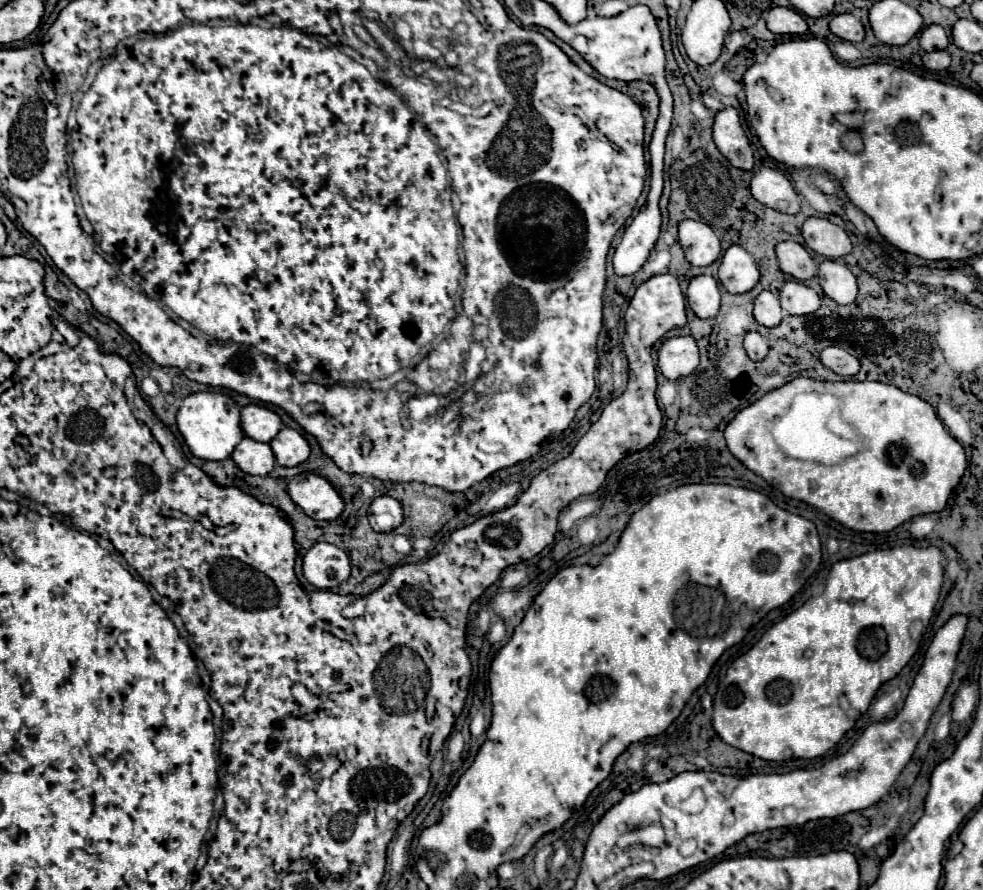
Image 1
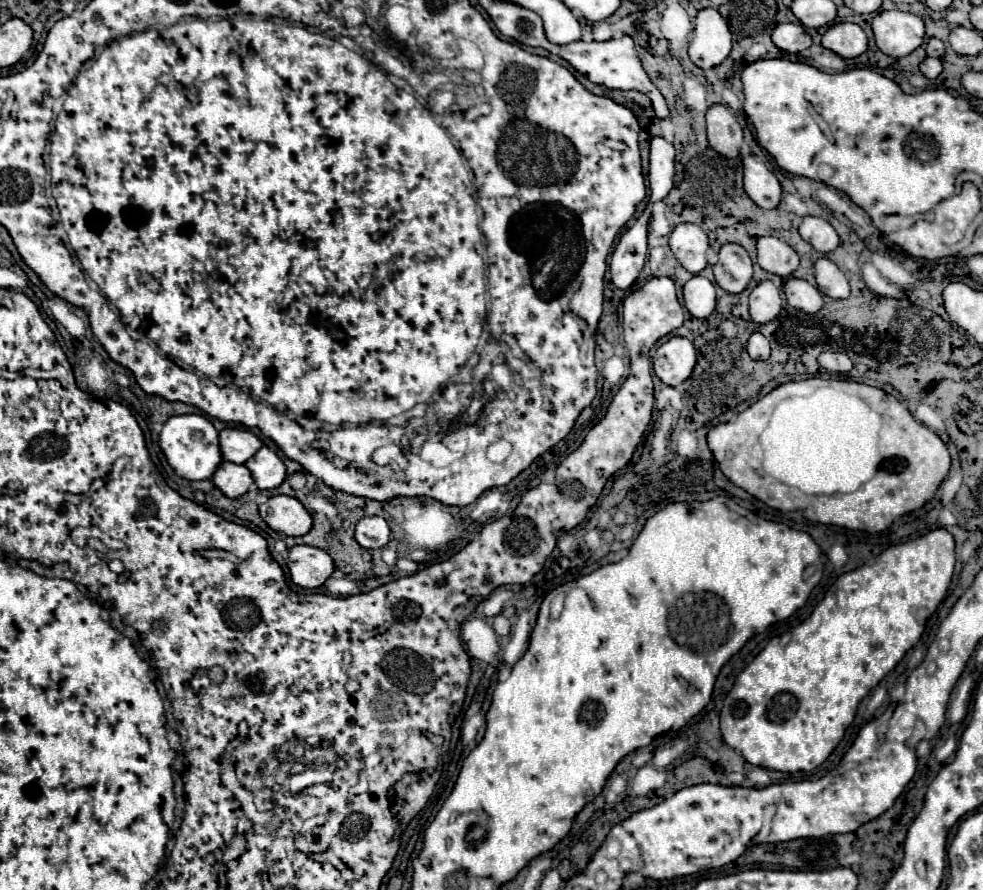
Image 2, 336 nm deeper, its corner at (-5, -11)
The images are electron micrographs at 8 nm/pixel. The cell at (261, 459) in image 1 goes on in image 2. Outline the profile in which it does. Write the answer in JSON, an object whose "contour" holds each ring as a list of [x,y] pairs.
{"contour":[[[222,461],[212,475],[212,483],[230,499],[236,499],[248,491],[252,485],[250,471],[244,465]]]}

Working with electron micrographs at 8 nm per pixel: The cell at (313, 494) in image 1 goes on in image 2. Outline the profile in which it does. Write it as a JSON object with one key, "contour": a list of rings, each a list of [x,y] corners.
{"contour":[[[288,495],[270,497],[266,503],[258,507],[260,517],[268,523],[276,533],[284,533],[290,537],[306,535],[312,527],[312,517],[304,509],[304,505]]]}

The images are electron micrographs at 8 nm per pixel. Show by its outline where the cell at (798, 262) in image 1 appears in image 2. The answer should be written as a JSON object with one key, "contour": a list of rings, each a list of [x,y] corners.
{"contour":[[[760,237],[758,239],[758,265],[764,271],[788,277],[798,269],[798,263],[800,263],[800,259],[788,243],[780,241],[778,237]]]}

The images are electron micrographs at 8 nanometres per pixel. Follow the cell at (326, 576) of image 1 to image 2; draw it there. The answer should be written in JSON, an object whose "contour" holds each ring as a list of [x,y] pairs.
{"contour":[[[294,545],[288,551],[288,571],[290,579],[296,585],[304,589],[314,589],[324,585],[324,581],[332,575],[334,561],[322,549],[308,545]]]}

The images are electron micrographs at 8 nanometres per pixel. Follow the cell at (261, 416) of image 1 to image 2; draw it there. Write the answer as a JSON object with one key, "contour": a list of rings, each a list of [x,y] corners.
{"contour":[[[226,427],[226,429],[220,431],[220,451],[222,451],[222,459],[224,461],[242,465],[260,447],[262,447],[262,441],[248,429]]]}

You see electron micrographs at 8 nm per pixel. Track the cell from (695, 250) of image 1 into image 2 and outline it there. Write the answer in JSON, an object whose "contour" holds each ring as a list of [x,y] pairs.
{"contour":[[[680,223],[670,235],[670,249],[680,265],[698,275],[706,267],[708,237],[694,223]]]}

